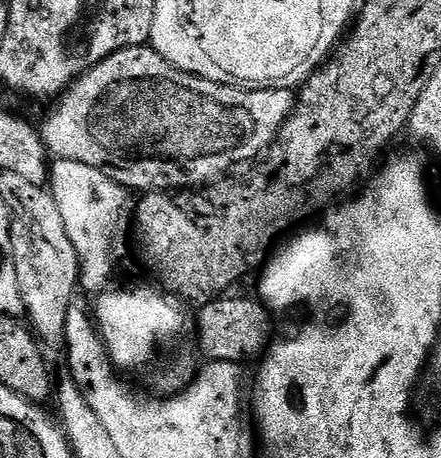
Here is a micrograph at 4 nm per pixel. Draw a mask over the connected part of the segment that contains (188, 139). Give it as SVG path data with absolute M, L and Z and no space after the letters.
M133 45L87 69L53 102L54 110L40 125L40 132L42 142L55 158L84 163L108 175L108 179L127 191L139 189L142 195L151 191L185 191L213 182L235 167L261 158L274 144L282 124L289 119L295 100L290 89L221 85L185 73L152 47Z

